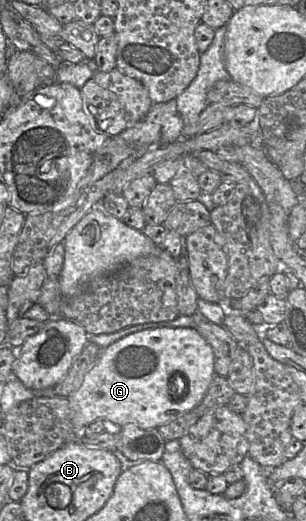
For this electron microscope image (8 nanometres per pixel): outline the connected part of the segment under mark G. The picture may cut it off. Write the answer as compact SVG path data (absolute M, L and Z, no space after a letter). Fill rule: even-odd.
M194 328L148 329L127 335L102 350L80 387L67 397L77 441L86 437L85 427L96 420L158 429L196 408L215 376L213 350ZM180 377L186 388L175 394L172 383L183 383Z

